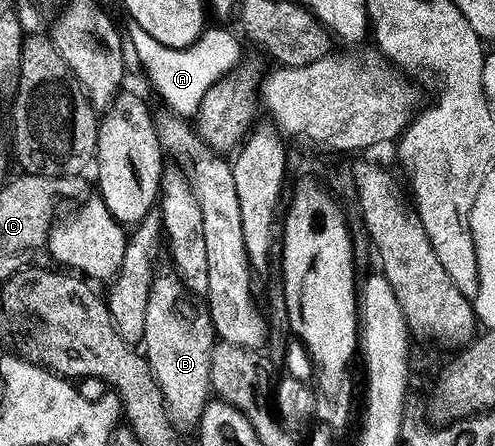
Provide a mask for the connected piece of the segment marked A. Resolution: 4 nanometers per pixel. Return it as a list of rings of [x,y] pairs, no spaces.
[[[129,22],[126,27],[125,36],[130,49],[132,46],[152,84],[168,105],[167,108],[180,117],[194,117],[208,88],[228,75],[240,59],[241,46],[236,36],[223,28],[208,27],[189,47],[179,49],[165,47],[136,23]]]

